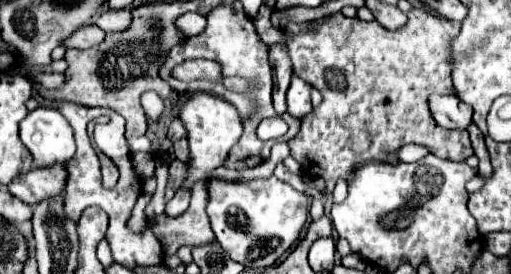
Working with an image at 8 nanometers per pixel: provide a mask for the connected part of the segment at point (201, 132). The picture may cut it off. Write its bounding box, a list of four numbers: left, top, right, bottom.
[179,93,243,189]

